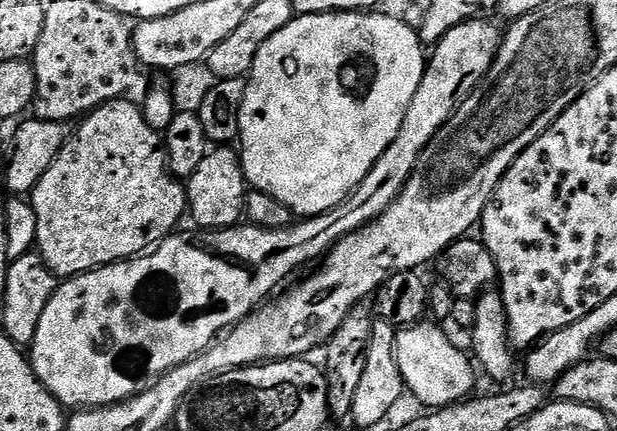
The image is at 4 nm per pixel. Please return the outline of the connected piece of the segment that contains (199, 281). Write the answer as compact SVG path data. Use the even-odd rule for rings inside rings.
M487 18L466 20L464 24L449 30L449 34L445 34L445 38L434 45L432 52L435 53L430 53L421 86L417 86L417 94L413 94L413 102L409 102L409 110L405 110L405 122L401 122L397 138L389 142L385 154L377 158L367 177L333 210L308 216L289 228L236 226L218 230L180 231L168 236L146 254L64 279L56 287L53 298L49 298L49 306L45 306L37 334L29 345L31 368L37 379L55 395L60 404L71 410L105 408L131 396L140 396L166 372L194 360L197 354L211 347L220 334L255 311L272 295L270 292L282 280L289 279L302 264L314 265L322 261L331 248L341 242L341 238L361 230L385 214L385 210L389 210L409 182L425 146L446 126L460 99L469 95L483 81L489 66L495 61L501 28L483 19Z

